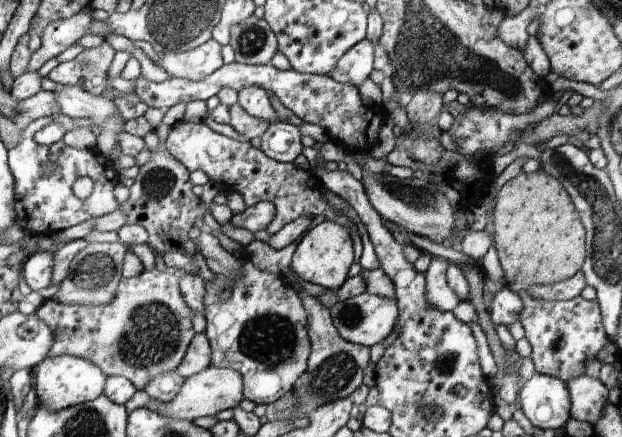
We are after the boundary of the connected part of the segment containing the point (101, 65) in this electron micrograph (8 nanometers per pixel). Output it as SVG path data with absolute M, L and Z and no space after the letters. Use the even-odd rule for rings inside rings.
M104 39L100 46L87 48L75 59L59 63L47 77L53 82L78 86L99 96L107 90L107 72L116 53Z

